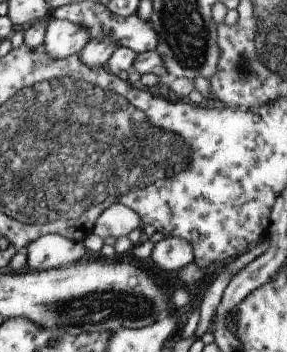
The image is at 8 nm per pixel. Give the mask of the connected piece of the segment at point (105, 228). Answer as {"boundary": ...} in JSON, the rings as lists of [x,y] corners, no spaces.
{"boundary":[[[111,204],[101,212],[91,232],[102,239],[105,237],[117,239],[129,235],[133,229],[139,227],[142,227],[140,217],[132,209],[123,204]]]}

